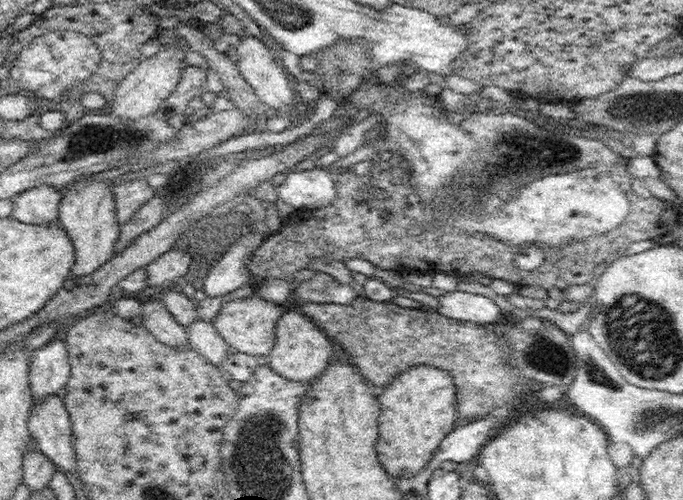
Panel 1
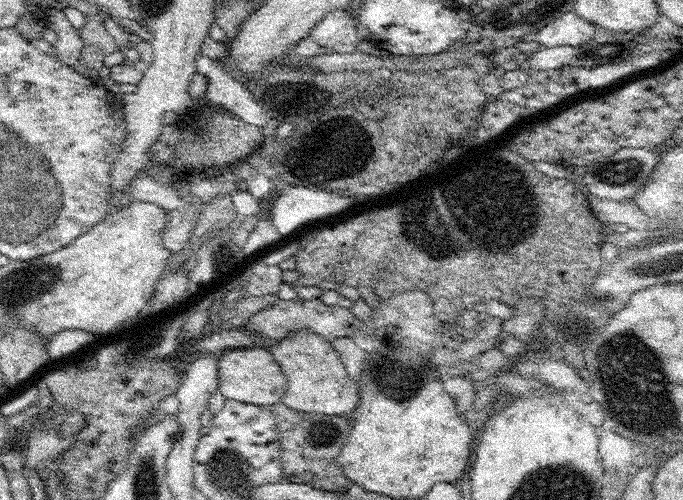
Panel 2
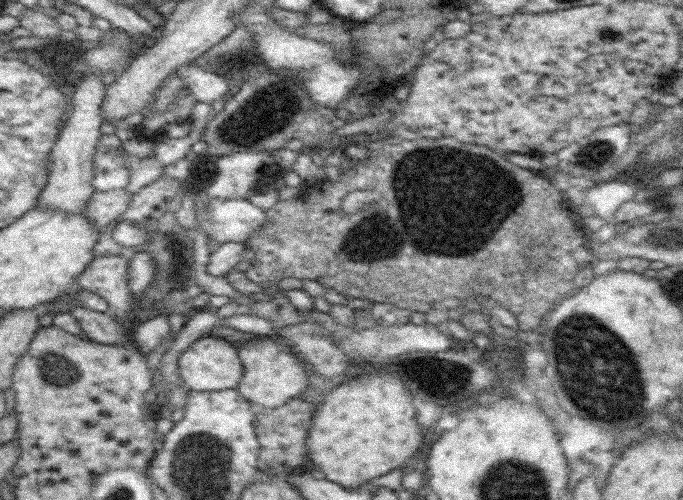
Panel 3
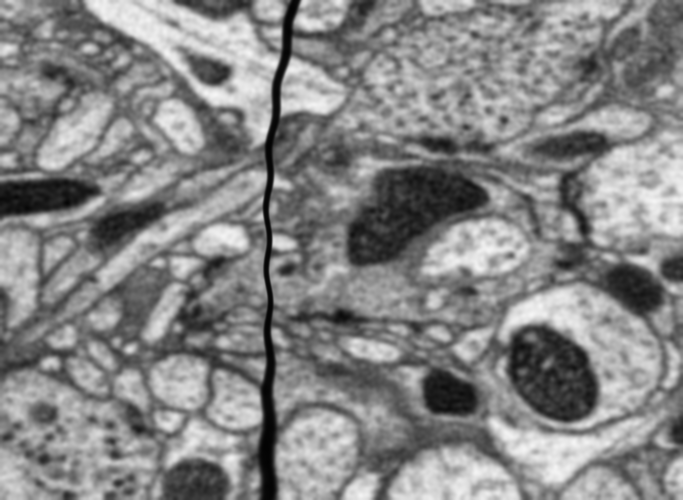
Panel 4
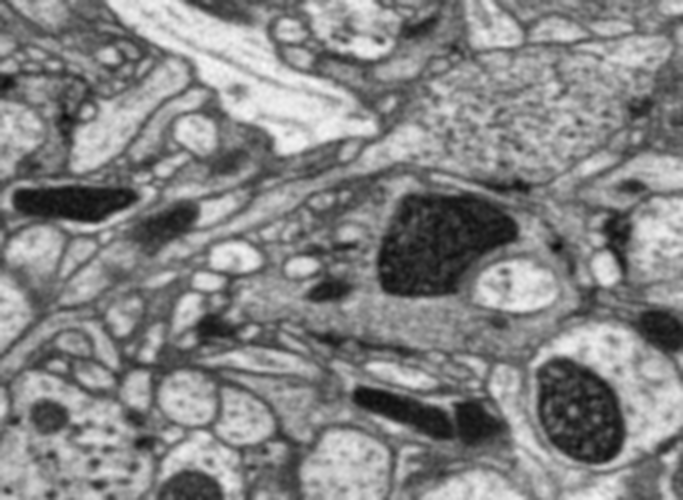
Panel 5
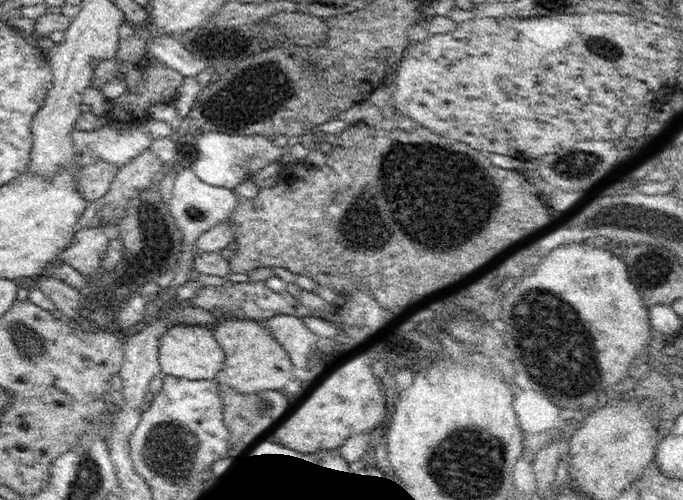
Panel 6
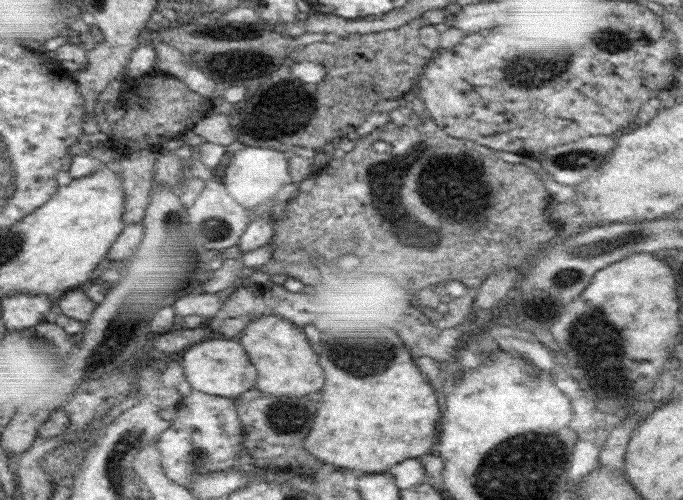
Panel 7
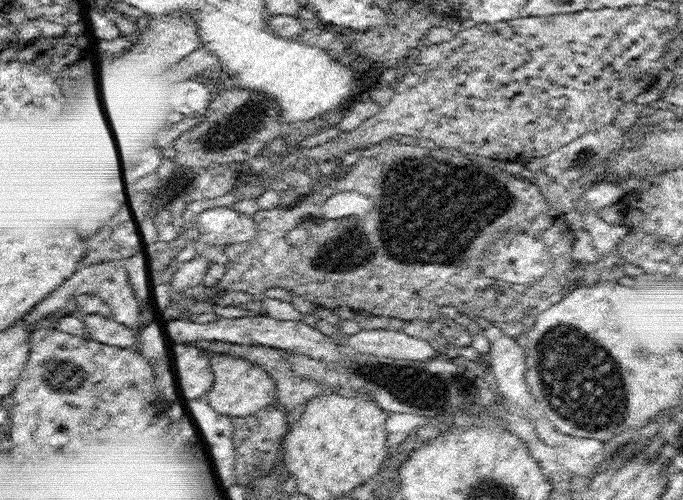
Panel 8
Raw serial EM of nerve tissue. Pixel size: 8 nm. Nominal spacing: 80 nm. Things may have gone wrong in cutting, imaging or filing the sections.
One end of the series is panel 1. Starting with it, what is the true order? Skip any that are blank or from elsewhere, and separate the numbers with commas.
1, 4, 5, 8, 3, 6, 2, 7

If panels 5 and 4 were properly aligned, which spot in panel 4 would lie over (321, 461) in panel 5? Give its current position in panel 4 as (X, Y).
(288, 436)

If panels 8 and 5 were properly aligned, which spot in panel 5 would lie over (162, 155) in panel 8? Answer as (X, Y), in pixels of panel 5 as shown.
(165, 186)

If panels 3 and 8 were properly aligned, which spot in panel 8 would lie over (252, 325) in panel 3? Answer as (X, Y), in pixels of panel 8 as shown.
(228, 334)

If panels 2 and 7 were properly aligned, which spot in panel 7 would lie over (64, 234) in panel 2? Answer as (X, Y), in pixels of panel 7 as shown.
(14, 211)

